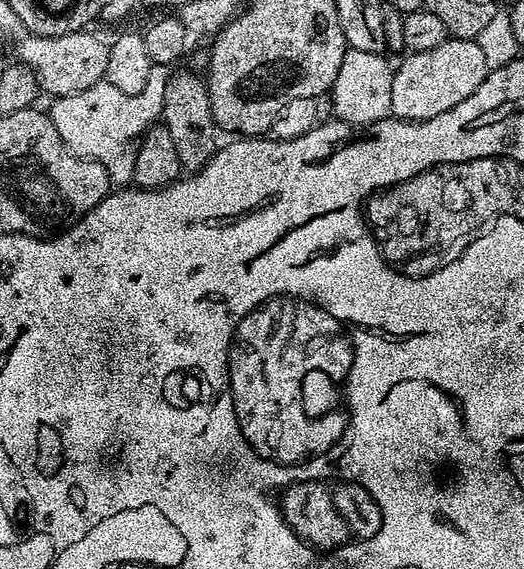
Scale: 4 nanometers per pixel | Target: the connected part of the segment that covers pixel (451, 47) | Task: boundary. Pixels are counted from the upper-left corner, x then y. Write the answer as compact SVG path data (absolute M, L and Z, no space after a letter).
M448 37L434 49L412 51L406 57L400 67L394 68L391 115L396 119L428 119L453 109L453 105L461 105L485 81L489 70L485 53L481 53L481 45L474 39Z

